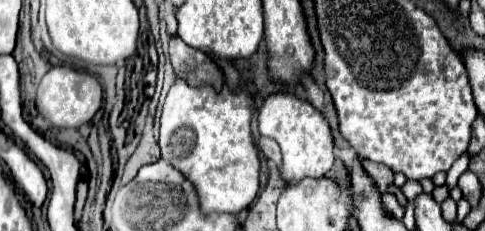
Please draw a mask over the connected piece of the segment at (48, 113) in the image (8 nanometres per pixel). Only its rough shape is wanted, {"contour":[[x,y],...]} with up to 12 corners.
{"contour":[[52,67],[36,109],[56,127],[88,123],[102,105],[100,83]]}

